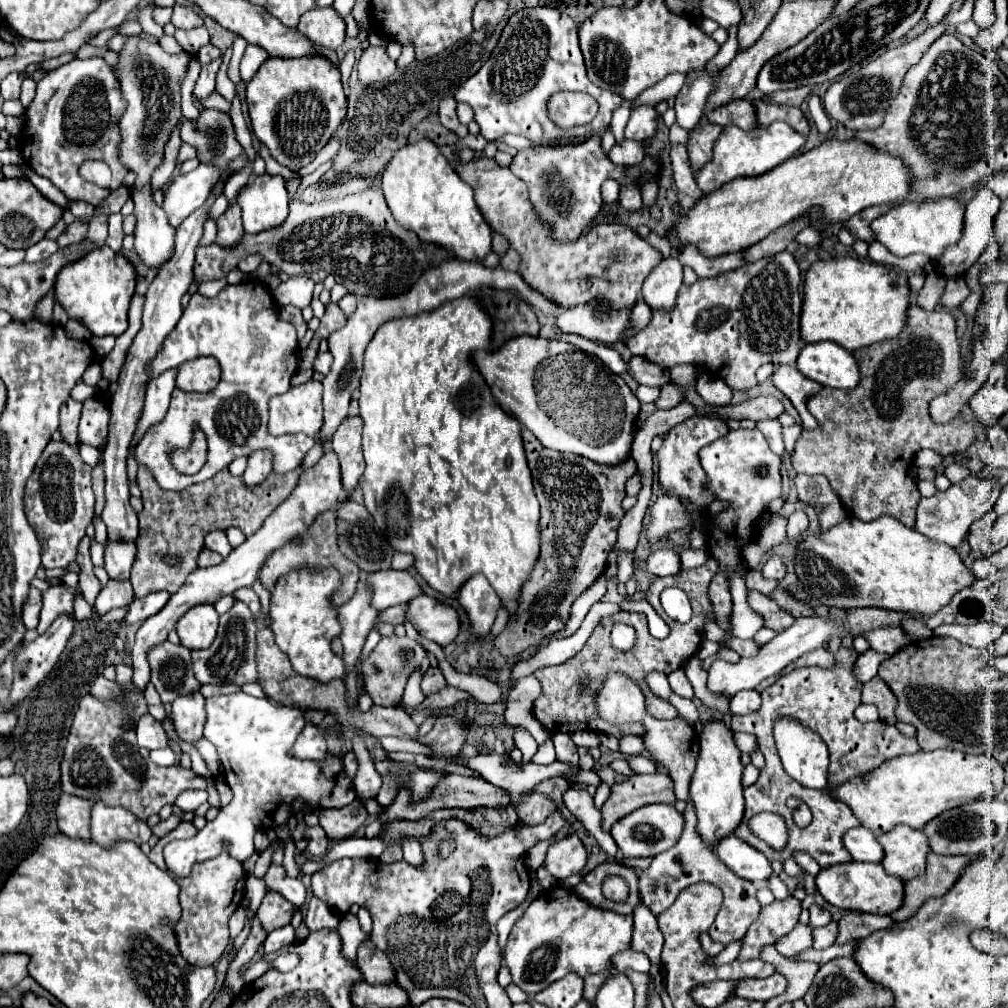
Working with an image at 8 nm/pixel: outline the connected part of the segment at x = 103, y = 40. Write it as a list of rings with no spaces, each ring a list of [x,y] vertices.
[[[112,27],[112,29],[106,29],[106,31],[100,31],[98,35],[94,35],[88,45],[94,45],[94,47],[104,47],[108,43],[108,39],[112,39],[114,35],[118,35],[118,29],[120,27]]]

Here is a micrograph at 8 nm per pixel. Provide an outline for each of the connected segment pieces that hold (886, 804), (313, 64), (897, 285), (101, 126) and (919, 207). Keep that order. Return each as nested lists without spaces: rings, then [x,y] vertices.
[[[952,749],[900,755],[882,763],[868,777],[856,775],[830,789],[830,793],[834,799],[846,803],[860,825],[874,835],[882,835],[900,823],[922,829],[942,811],[980,799],[982,795],[992,799],[1004,787],[1004,769],[992,755],[968,755]]]
[[[322,55],[316,57],[270,57],[266,59],[256,75],[246,85],[246,103],[252,119],[252,133],[270,149],[272,157],[292,169],[294,173],[304,165],[312,163],[312,159],[320,153],[320,149],[328,143],[328,139],[336,133],[338,125],[346,115],[346,95],[340,83],[338,67]]]
[[[856,257],[820,259],[812,263],[804,279],[804,299],[800,313],[800,339],[804,343],[834,341],[840,347],[854,351],[902,331],[904,315],[910,305],[910,289],[906,273],[888,269],[874,261]]]
[[[102,57],[74,59],[38,81],[36,97],[26,109],[28,121],[20,133],[18,145],[26,163],[42,177],[50,179],[70,201],[86,201],[100,205],[108,197],[108,189],[90,187],[80,179],[78,167],[84,159],[102,159],[112,169],[112,189],[122,187],[128,167],[120,161],[120,117],[124,113],[124,97],[120,97],[120,81]]]
[[[926,199],[920,203],[906,203],[902,207],[890,209],[888,213],[876,217],[870,229],[888,251],[897,257],[911,253],[923,253],[936,259],[948,245],[954,245],[962,237],[962,217],[964,207],[956,199]]]

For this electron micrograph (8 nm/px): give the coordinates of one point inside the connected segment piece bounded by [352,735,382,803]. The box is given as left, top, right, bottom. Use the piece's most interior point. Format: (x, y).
(367, 782)

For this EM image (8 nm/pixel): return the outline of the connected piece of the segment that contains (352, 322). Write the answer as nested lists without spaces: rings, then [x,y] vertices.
[[[450,259],[444,261],[438,267],[428,269],[410,291],[406,291],[400,297],[392,297],[392,299],[374,299],[374,297],[362,297],[358,301],[356,311],[348,317],[346,327],[342,327],[340,331],[332,333],[328,337],[330,343],[330,353],[334,355],[334,363],[330,373],[324,377],[322,385],[324,385],[324,427],[320,431],[320,439],[332,439],[336,427],[342,423],[342,419],[347,417],[350,402],[352,400],[352,391],[358,387],[360,383],[360,375],[362,375],[362,357],[366,351],[366,345],[370,343],[370,339],[374,337],[374,333],[378,331],[380,325],[384,325],[386,321],[392,319],[400,319],[400,317],[412,317],[418,315],[422,311],[432,311],[436,307],[440,307],[446,301],[458,299],[462,295],[466,295],[470,289],[476,289],[480,285],[494,285],[494,287],[502,287],[502,289],[516,289],[530,305],[534,305],[538,311],[542,311],[546,317],[558,317],[564,309],[560,309],[554,301],[548,301],[548,297],[540,297],[540,293],[536,293],[534,289],[528,289],[528,285],[524,285],[520,273],[496,267],[496,269],[488,269],[484,265],[478,263],[464,263],[458,259]]]

